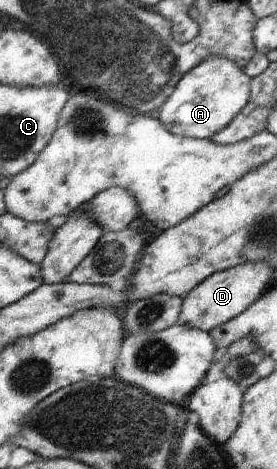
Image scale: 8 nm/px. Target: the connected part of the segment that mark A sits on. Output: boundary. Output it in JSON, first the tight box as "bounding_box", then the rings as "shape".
{"bounding_box":[155,57,250,137],"shape":[[[208,57],[181,76],[172,95],[164,100],[155,116],[162,122],[164,129],[180,137],[211,137],[224,129],[248,103],[250,80],[243,68],[226,57]]]}

